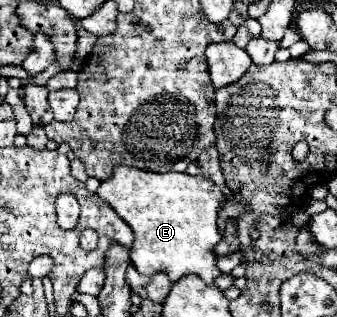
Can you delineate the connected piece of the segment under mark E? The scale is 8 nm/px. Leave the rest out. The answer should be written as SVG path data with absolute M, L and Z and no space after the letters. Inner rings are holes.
M120 165L114 169L112 179L100 183L96 193L132 227L136 239L130 251L130 259L138 273L166 273L172 283L182 275L196 273L204 279L206 285L214 285L216 277L222 275L216 265L218 255L214 249L222 241L218 217L220 209L226 203L226 197L210 179L192 177L188 173L154 175L152 171ZM152 177L164 177L162 185L166 185L166 193L154 191Z

